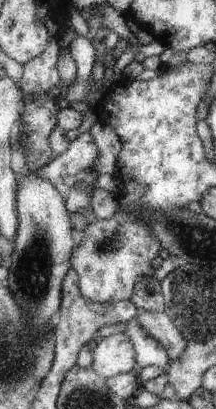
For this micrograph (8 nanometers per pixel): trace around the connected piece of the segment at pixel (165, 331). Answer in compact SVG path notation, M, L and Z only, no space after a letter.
M142 310L136 319L144 331L167 349L171 361L177 361L181 355L185 355L189 341L166 311Z

